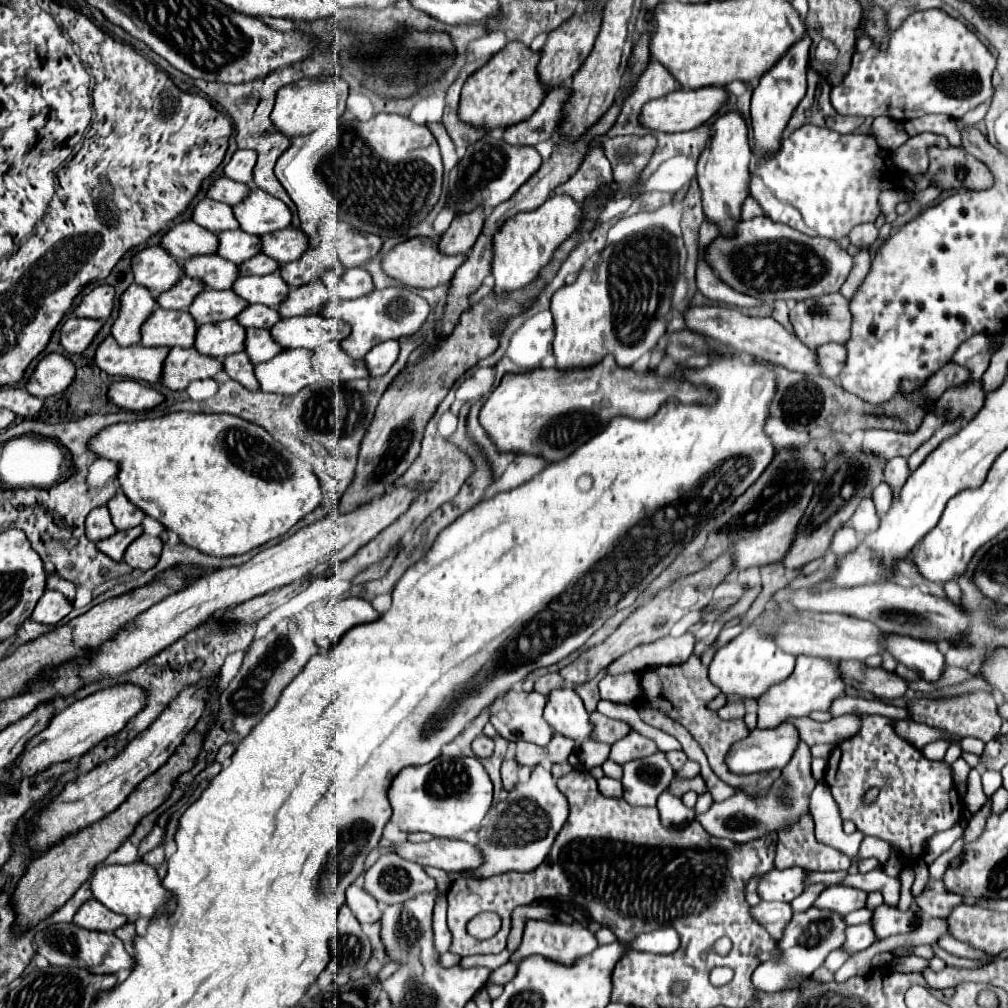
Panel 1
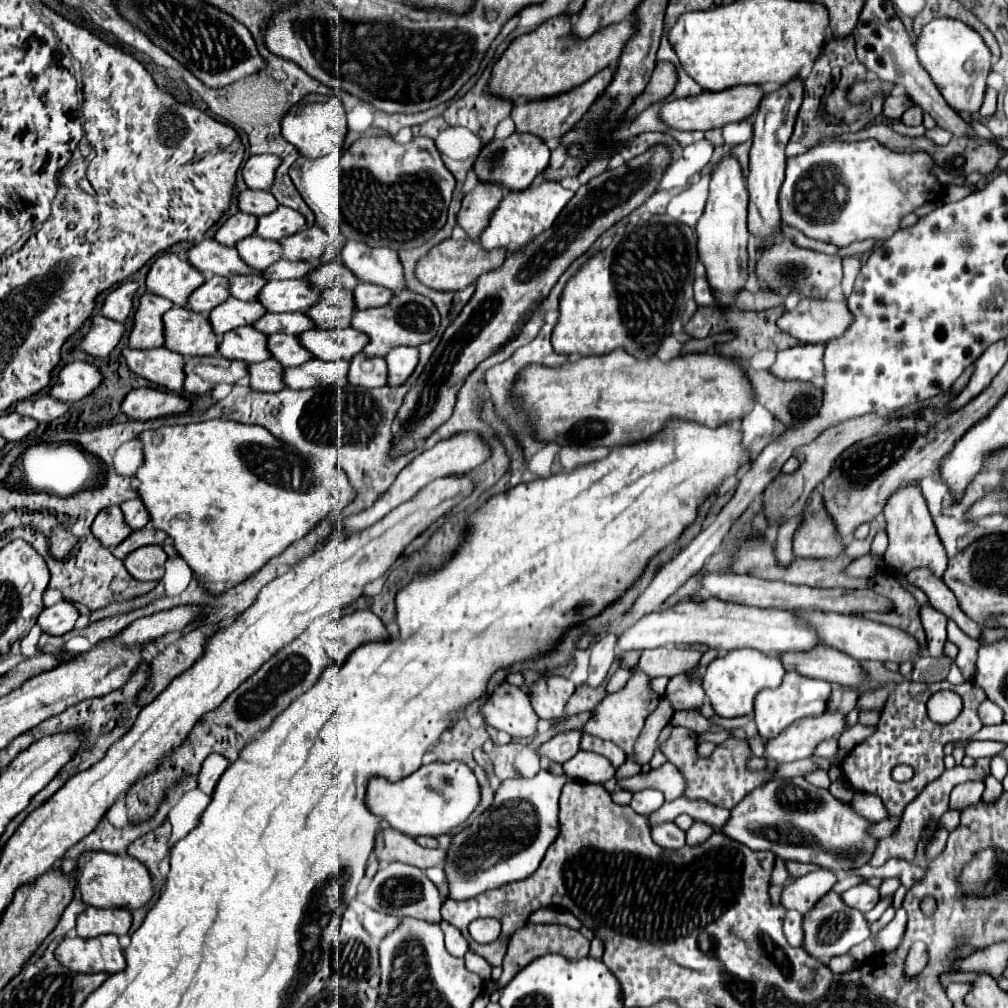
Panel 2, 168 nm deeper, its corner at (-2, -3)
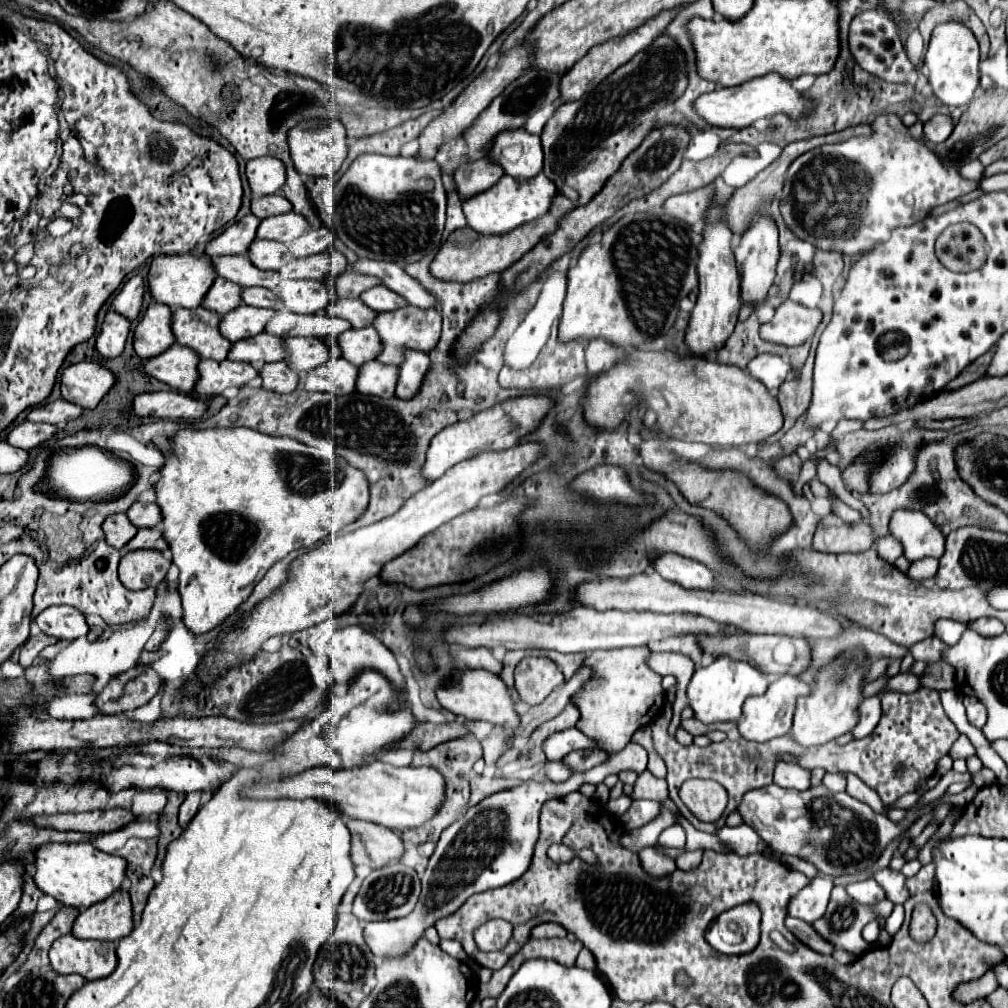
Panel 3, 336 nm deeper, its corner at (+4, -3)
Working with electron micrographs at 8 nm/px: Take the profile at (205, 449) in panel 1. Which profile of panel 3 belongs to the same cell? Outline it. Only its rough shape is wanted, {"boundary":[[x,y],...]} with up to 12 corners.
{"boundary":[[181,430],[155,494],[183,624],[367,510],[335,450]]}

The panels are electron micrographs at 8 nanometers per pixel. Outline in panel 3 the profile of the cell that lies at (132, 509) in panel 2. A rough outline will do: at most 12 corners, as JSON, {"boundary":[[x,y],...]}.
{"boundary":[[153,489],[143,492],[127,516],[137,528],[161,522]]}

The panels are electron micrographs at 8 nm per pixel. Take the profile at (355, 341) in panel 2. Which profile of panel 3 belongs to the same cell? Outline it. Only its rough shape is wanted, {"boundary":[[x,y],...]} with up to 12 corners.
{"boundary":[[351,328],[339,336],[343,358],[357,368],[379,356],[375,328]]}

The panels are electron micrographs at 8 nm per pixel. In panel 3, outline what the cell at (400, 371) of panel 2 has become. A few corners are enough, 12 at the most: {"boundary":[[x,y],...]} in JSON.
{"boundary":[[409,350],[399,368],[397,398],[419,394],[431,366],[427,352]]}

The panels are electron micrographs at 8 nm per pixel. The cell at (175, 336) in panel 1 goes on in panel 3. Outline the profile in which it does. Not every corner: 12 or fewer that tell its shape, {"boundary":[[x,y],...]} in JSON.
{"boundary":[[203,306],[173,312],[179,344],[225,360],[231,342],[221,318]]}

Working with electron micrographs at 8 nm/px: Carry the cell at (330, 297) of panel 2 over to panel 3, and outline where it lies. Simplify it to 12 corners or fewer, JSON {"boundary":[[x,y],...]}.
{"boundary":[[335,298],[327,312],[353,328],[373,326],[377,312],[359,298]]}

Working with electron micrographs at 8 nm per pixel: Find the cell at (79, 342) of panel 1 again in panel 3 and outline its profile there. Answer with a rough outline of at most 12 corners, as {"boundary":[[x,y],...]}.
{"boundary":[[115,310],[103,322],[95,344],[105,358],[125,348],[131,322]]}

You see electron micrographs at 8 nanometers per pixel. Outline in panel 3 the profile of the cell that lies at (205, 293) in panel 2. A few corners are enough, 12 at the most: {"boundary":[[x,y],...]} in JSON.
{"boundary":[[215,278],[203,306],[225,316],[241,306],[241,288]]}

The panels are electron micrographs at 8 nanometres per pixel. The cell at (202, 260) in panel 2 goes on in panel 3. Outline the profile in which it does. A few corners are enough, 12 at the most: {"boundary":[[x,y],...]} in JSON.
{"boundary":[[247,256],[211,258],[219,276],[241,288],[273,290],[279,272],[259,270]]}

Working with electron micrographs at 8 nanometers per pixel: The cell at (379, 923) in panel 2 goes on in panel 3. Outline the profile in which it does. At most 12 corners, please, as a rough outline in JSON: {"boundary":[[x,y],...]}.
{"boundary":[[629,742],[563,784],[523,782],[441,834],[413,912],[365,924],[379,958],[405,956],[469,896],[525,874],[543,802],[647,768]]}

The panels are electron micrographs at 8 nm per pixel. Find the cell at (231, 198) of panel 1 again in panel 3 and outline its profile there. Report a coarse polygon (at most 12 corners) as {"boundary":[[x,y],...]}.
{"boundary":[[279,194],[251,200],[251,212],[263,220],[291,212]]}

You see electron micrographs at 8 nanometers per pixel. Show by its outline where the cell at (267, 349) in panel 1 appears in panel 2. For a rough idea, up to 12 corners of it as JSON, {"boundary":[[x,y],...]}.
{"boundary":[[267,336],[271,358],[299,366],[313,358],[295,336]]}

